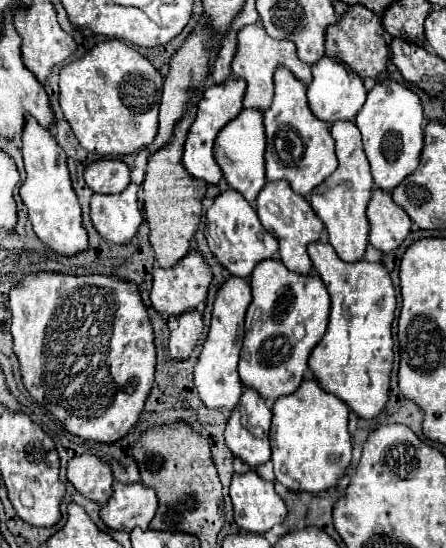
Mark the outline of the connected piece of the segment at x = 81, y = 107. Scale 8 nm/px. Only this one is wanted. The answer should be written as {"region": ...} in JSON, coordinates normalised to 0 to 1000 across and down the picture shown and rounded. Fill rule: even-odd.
{"region":[[[240,73],[132,131],[132,190],[177,263],[226,285],[298,281],[352,248],[365,142],[348,120],[271,73]]]}

